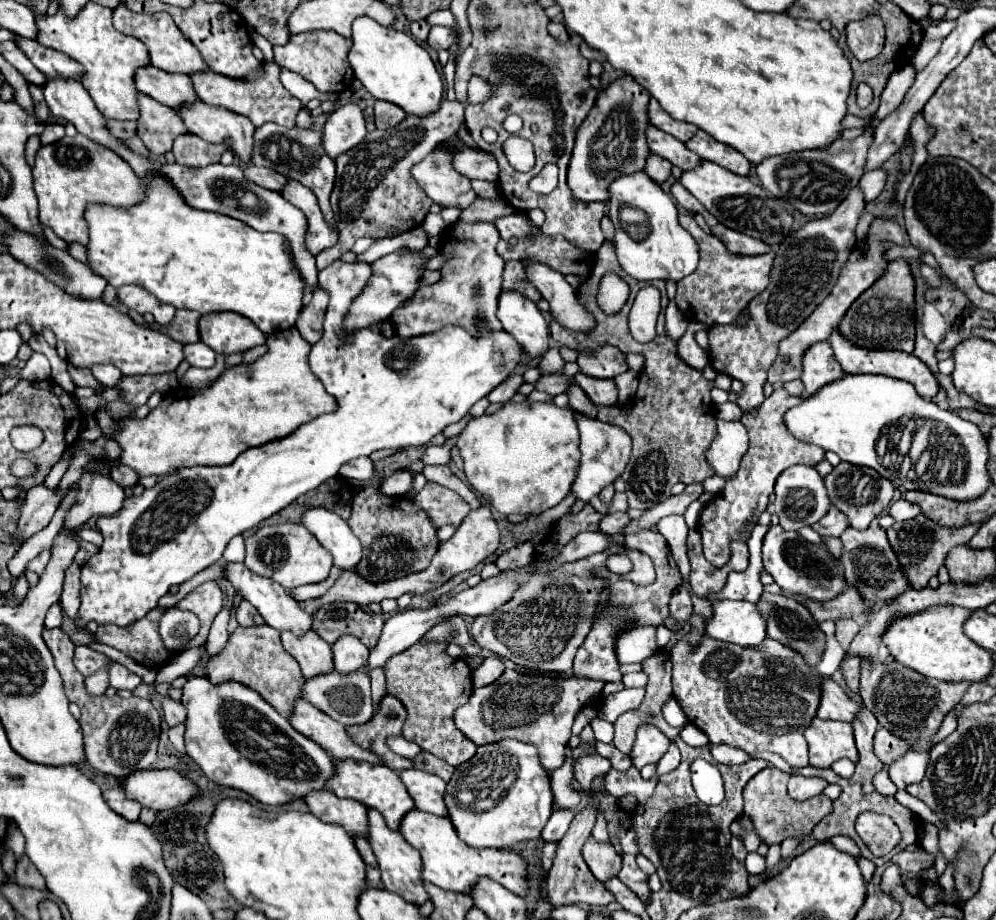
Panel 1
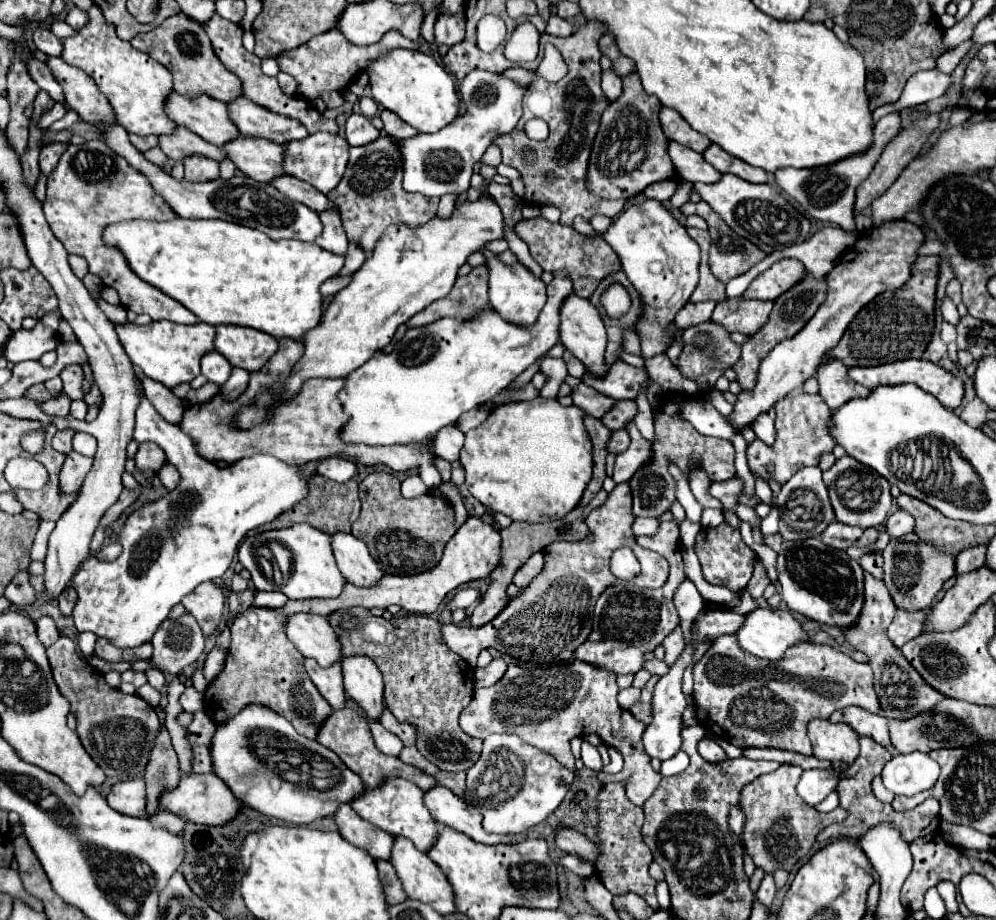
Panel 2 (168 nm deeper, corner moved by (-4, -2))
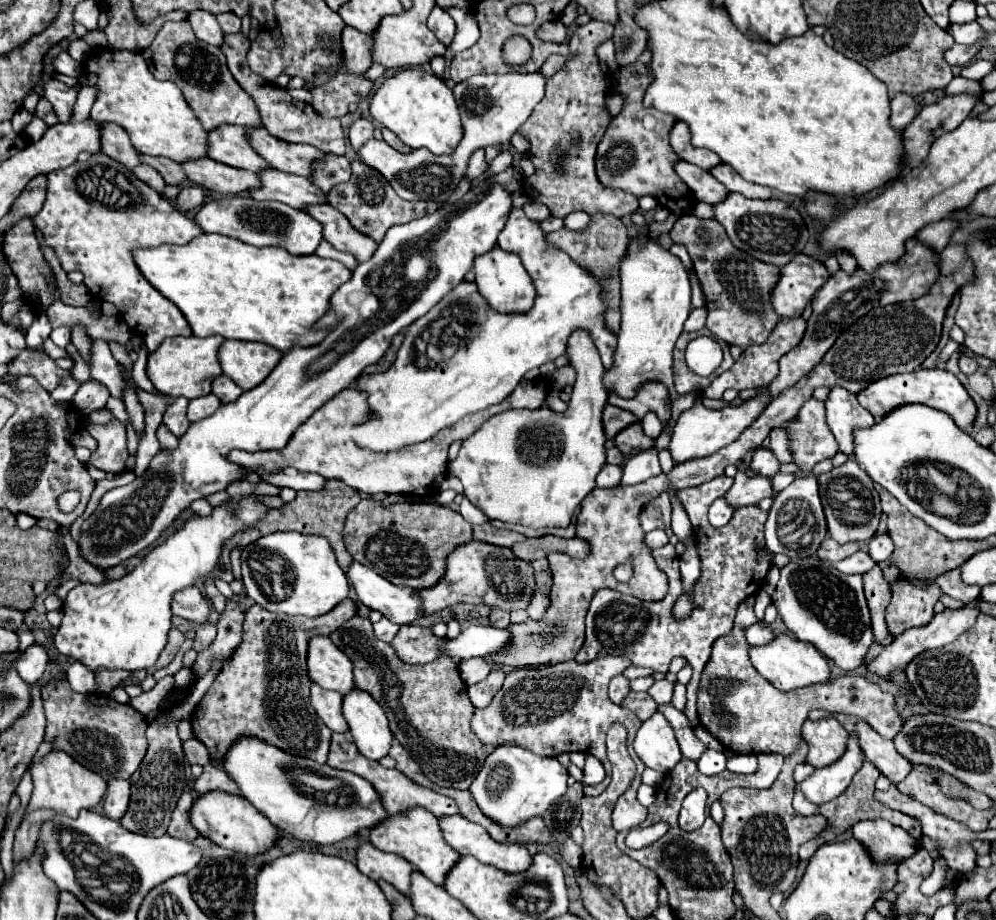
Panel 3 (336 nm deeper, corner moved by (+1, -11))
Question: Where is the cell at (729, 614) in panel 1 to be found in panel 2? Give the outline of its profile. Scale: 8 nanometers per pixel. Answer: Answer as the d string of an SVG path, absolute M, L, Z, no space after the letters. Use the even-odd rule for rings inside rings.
M757 608L745 614L735 638L743 650L767 660L779 660L789 646L809 640L789 610L773 608Z

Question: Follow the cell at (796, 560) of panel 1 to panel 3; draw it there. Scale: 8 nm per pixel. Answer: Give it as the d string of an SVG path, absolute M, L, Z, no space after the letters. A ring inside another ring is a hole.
M798 557L780 571L772 603L796 639L812 643L840 669L854 671L864 665L866 653L874 643L874 635L860 575L844 575L826 561Z

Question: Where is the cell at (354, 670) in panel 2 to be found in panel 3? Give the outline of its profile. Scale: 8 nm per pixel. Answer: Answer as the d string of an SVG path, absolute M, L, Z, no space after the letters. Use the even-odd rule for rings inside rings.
M352 689L344 697L344 717L358 751L372 761L380 761L392 747L392 733L384 709L366 691Z

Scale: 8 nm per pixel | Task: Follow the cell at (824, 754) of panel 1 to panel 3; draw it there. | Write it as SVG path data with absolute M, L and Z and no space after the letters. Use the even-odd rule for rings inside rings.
M826 717L818 721L808 719L802 725L802 737L810 749L806 763L816 769L834 763L846 749L846 741L848 741L846 729L834 717Z

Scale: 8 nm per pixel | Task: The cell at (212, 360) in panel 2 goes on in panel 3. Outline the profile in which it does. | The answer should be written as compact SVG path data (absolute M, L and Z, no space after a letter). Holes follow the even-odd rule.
M220 375L218 379L214 379L212 383L212 393L222 401L222 403L230 403L234 399L238 399L242 395L242 389L238 385L234 385L232 379L228 379L226 375Z

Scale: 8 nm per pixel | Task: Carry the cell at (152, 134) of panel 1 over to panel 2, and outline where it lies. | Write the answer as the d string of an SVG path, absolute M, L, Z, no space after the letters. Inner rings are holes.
M175 126L173 134L169 136L159 136L159 148L167 154L167 158L177 162L189 154L203 154L217 162L221 162L227 156L223 148L203 142L203 138L199 138L197 134L191 134L191 130L187 130L185 126Z

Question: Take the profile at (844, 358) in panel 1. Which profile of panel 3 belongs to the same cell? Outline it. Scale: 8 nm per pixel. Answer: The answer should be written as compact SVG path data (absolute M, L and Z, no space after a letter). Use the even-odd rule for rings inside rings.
M940 367L918 369L914 373L890 375L890 377L878 379L876 383L870 383L864 391L858 393L858 401L864 409L868 409L874 415L876 421L882 419L882 415L888 415L890 411L894 411L894 407L902 407L908 403L922 403L922 405L928 405L928 407L948 413L954 419L954 423L964 431L968 431L974 425L976 413L978 413L976 403L972 401L972 397L964 389L964 385L956 379L956 375L952 375L950 371L940 369Z

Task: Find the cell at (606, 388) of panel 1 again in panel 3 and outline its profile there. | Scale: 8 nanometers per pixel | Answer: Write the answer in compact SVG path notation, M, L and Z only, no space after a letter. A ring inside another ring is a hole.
M634 423L634 425L626 427L624 431L620 431L620 433L614 437L614 441L616 441L616 447L618 447L624 455L632 455L632 453L636 453L636 451L646 451L646 449L650 449L650 447L654 445L654 441L644 435L640 423Z

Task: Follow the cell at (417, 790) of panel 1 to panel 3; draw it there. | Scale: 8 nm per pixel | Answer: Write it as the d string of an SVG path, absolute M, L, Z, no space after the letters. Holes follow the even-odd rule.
M460 815L454 817L442 817L440 819L440 827L444 833L444 839L460 853L460 855L472 855L476 857L480 863L484 865L492 865L498 867L504 873L518 873L518 871L528 871L528 867L532 865L532 857L526 849L526 845L520 843L498 843L494 841L484 827L480 827L478 823L472 823Z

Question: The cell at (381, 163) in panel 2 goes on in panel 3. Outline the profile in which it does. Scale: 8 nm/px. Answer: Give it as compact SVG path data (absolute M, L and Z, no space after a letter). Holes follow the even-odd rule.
M354 161L352 163L352 177L348 183L338 183L330 189L328 193L330 205L334 209L338 209L342 215L348 217L348 221L352 223L354 229L358 229L360 233L372 237L376 243L380 243L386 235L386 231L392 225L400 225L400 223L408 223L412 219L430 215L438 209L438 203L416 203L416 201L402 201L396 191L392 191L392 187L388 185L388 181L374 169L370 169L368 165L364 165L362 161Z

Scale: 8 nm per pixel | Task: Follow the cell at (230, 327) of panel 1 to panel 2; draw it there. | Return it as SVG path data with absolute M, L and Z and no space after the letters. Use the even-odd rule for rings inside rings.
M217 326L215 350L223 354L233 366L249 372L259 370L279 348L277 338L247 330L245 326Z

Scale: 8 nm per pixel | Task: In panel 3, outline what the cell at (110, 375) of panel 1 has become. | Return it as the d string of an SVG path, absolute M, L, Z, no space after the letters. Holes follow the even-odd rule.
M58 327L50 333L50 339L58 345L58 347L66 347L70 343L70 327Z

